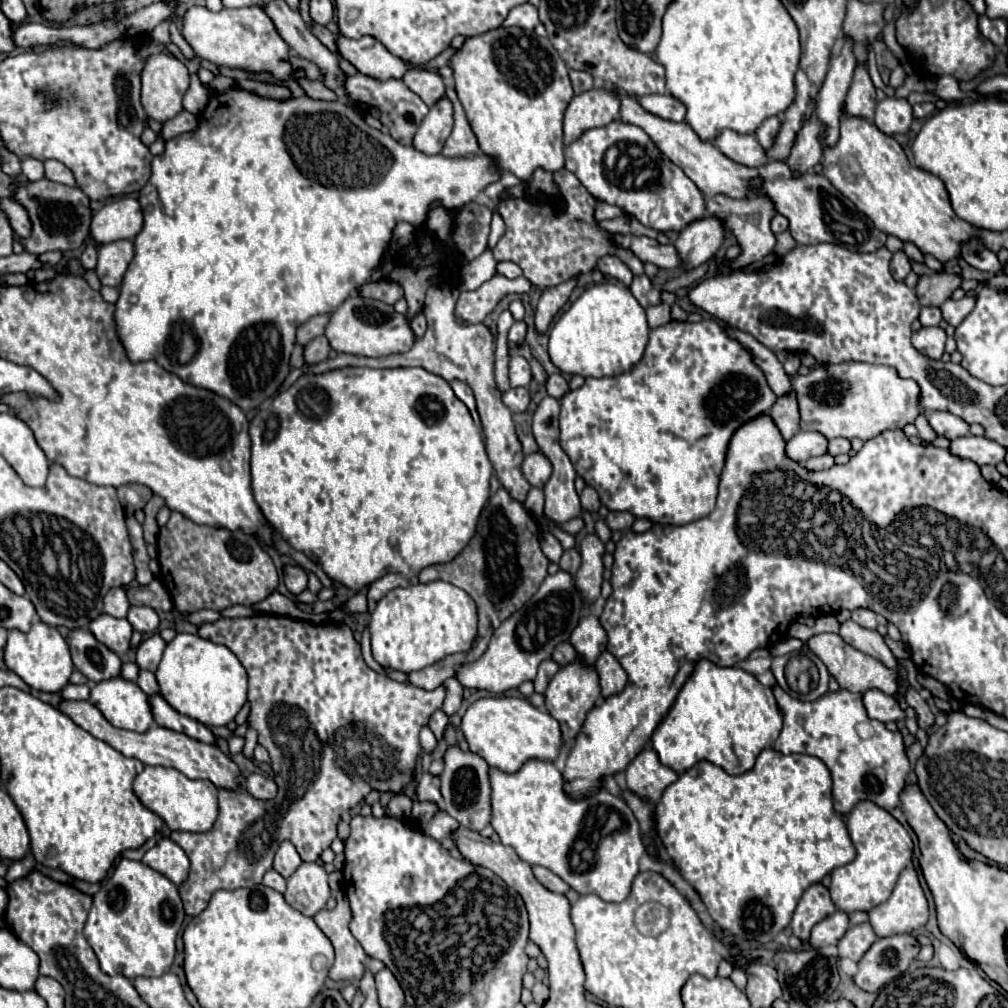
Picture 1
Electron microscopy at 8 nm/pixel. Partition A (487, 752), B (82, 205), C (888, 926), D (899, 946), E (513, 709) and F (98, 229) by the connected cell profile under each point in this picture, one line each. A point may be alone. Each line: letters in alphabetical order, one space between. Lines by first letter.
A E
B
C
D
F

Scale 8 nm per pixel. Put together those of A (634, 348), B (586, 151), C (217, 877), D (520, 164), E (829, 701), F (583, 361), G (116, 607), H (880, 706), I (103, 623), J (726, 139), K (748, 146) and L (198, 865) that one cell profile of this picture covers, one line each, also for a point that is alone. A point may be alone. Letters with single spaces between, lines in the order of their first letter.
A F
B
C L
D
E
G
H
I
J K

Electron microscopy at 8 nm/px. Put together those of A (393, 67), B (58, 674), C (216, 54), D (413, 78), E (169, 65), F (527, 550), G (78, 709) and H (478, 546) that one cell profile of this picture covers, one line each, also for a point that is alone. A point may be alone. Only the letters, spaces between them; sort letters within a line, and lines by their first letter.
A
B
C
D
E
F H
G

